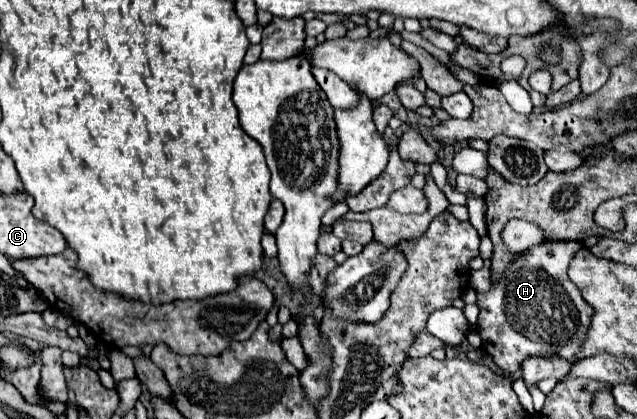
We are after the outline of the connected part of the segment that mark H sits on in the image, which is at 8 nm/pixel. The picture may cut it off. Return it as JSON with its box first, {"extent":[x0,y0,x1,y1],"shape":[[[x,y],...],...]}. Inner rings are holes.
{"extent":[477,242,595,374],"shape":[[[545,242],[537,244],[529,250],[529,256],[515,260],[501,282],[491,288],[487,294],[477,294],[479,304],[479,320],[477,320],[477,332],[483,340],[483,352],[507,374],[515,374],[521,368],[521,362],[529,356],[543,356],[543,358],[565,358],[569,364],[577,362],[577,352],[581,350],[587,330],[591,324],[591,318],[595,314],[593,306],[585,302],[577,286],[569,280],[569,264],[575,258],[575,254],[583,248],[581,242]]]}

